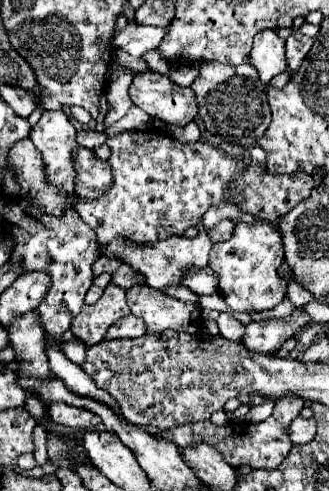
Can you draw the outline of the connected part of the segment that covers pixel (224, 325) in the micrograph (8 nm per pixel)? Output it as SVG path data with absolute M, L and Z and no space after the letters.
M221 312L217 324L219 324L219 332L221 332L221 336L231 338L231 340L241 340L241 338L243 338L243 330L245 330L245 326L243 326L239 320L235 320L231 314Z

